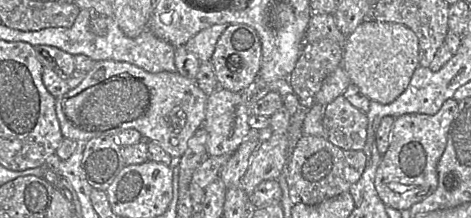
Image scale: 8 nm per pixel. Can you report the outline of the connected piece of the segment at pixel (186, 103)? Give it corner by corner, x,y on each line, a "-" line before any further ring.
102,60
95,62
92,70
85,74
85,78
77,87
70,89
62,96
56,97
55,110
59,120
61,133
64,138
76,140
79,143
85,143
86,141
95,137
116,135
122,130
134,129
139,131
145,140
158,143
168,154
173,157
173,159
179,159
187,150
189,140
192,139
202,129
206,115
206,105
208,98
209,96
199,88
195,79
188,79
176,71
150,73
136,65
127,62

